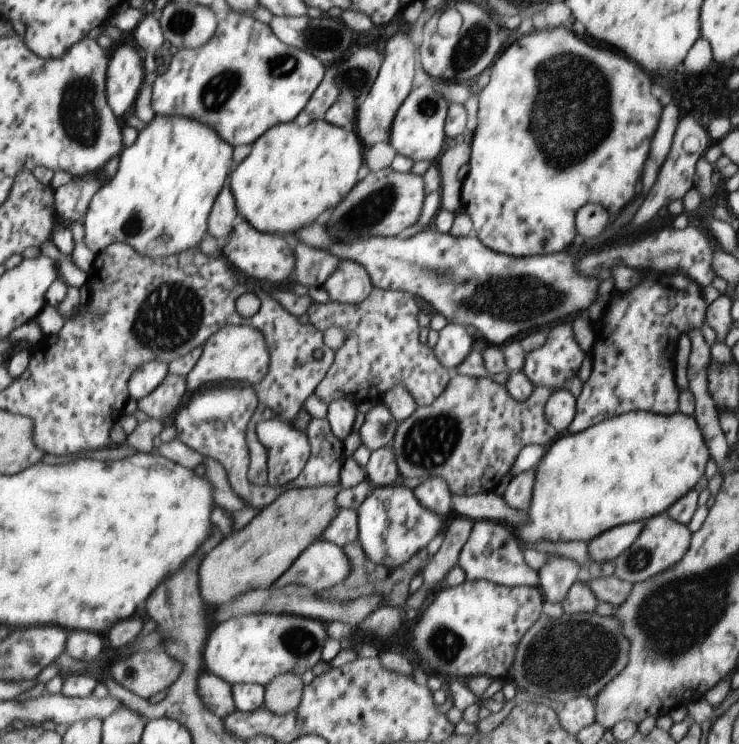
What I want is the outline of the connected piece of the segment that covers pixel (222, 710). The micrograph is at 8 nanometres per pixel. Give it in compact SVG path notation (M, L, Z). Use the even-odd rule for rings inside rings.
M209 672L201 674L198 683L201 699L213 714L225 719L237 711L231 683Z

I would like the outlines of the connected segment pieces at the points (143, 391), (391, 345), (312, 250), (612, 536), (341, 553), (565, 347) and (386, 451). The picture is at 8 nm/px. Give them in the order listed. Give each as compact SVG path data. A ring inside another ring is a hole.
M159 360L149 362L136 371L129 382L130 397L139 402L149 397L170 374L170 364Z
M376 287L372 288L363 303L357 305L312 302L307 314L317 331L322 334L329 327L337 325L345 334L344 344L334 352L334 360L317 384L314 394L328 406L331 388L331 398L343 398L359 405L363 400L379 400L391 388L400 385L407 390L417 407L430 406L444 393L452 373L440 366L435 352L431 352L425 344L419 344L415 312L417 306L407 292Z
M302 241L294 242L297 282L307 287L323 286L340 266L340 258Z
M638 521L617 526L602 533L593 541L587 543L588 555L591 561L613 561L621 552L624 552L634 544L640 536L644 522Z
M316 541L277 582L277 587L296 583L315 592L325 591L344 582L350 571L345 550L326 541Z
M559 324L559 326L547 330L545 341L540 348L524 354L521 372L533 387L546 387L552 390L553 388L561 388L567 378L578 374L581 360L583 360L583 350L577 346L571 326Z
M390 445L371 452L364 472L371 488L395 485L400 482Z

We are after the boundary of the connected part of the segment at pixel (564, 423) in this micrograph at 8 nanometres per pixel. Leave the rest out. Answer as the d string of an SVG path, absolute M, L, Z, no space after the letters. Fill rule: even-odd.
M555 390L546 401L544 414L547 422L556 428L558 434L561 434L576 417L576 399L569 390Z

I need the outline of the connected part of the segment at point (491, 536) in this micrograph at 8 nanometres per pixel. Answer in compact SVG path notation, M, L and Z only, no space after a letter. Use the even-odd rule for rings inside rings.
M479 520L475 521L467 542L464 543L457 565L465 571L465 581L487 580L505 587L538 586L538 572L531 570L522 556L523 546L505 524Z

